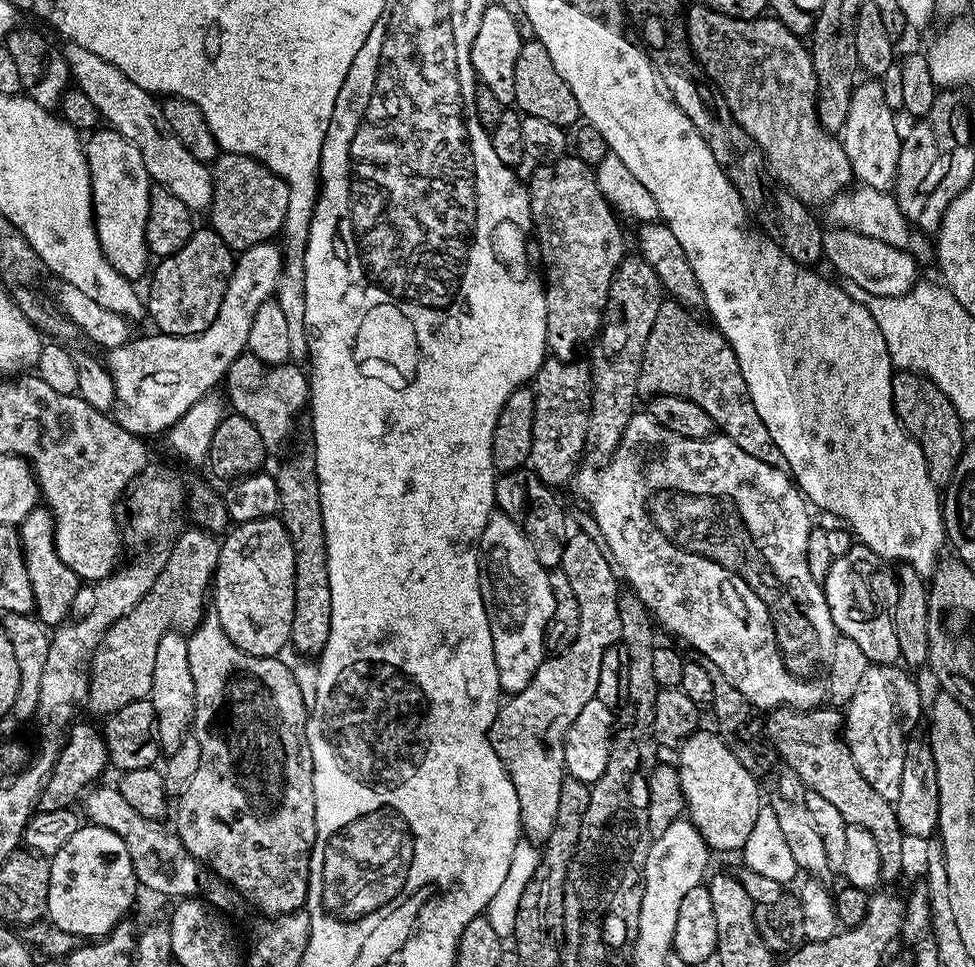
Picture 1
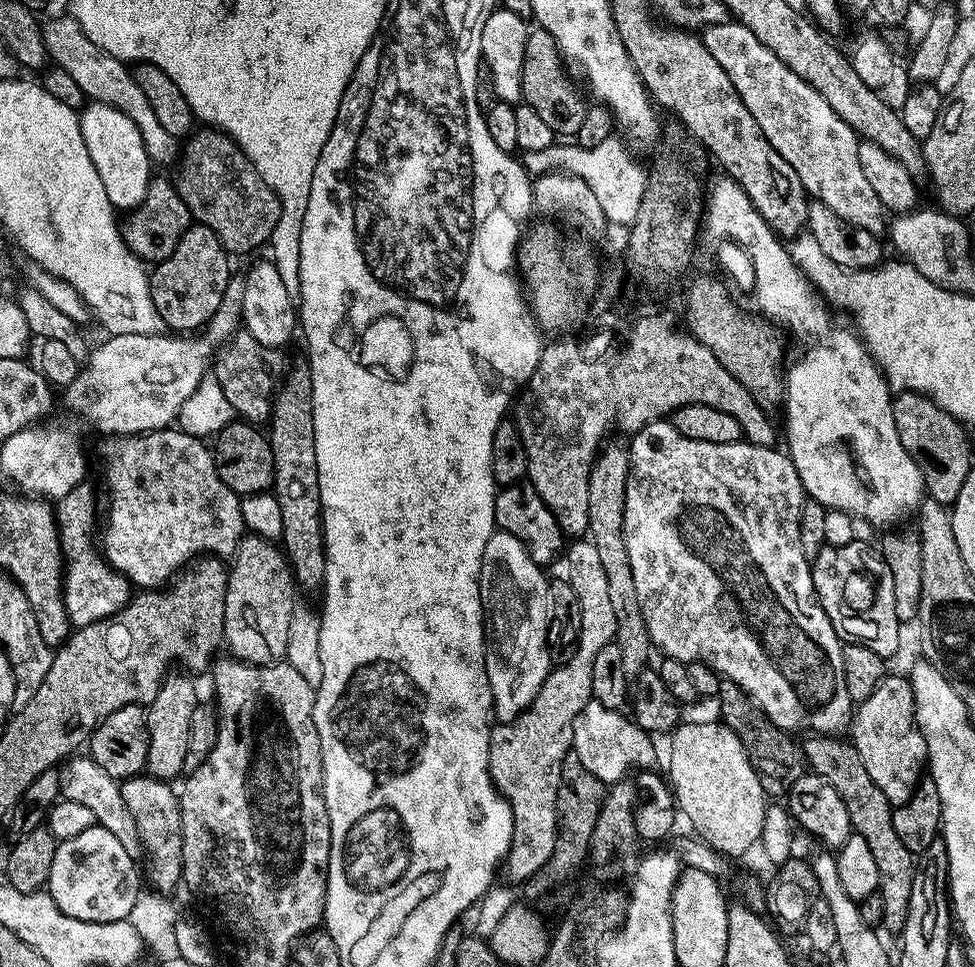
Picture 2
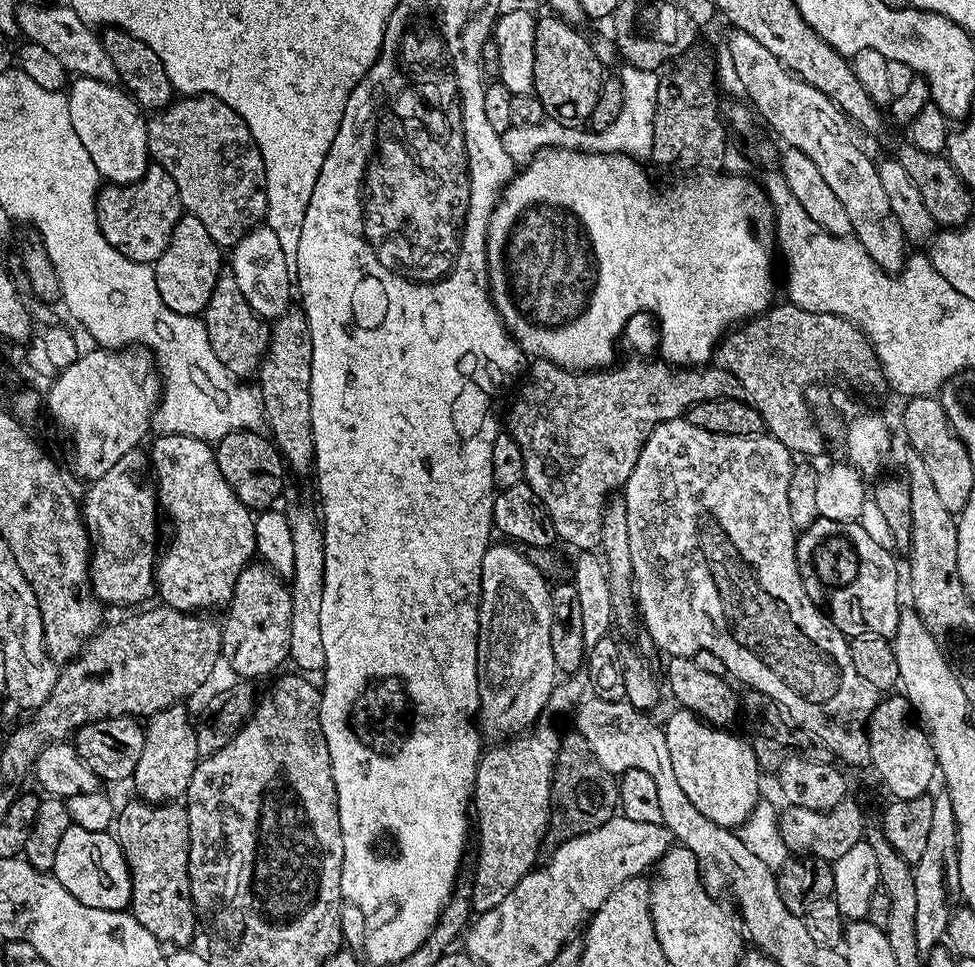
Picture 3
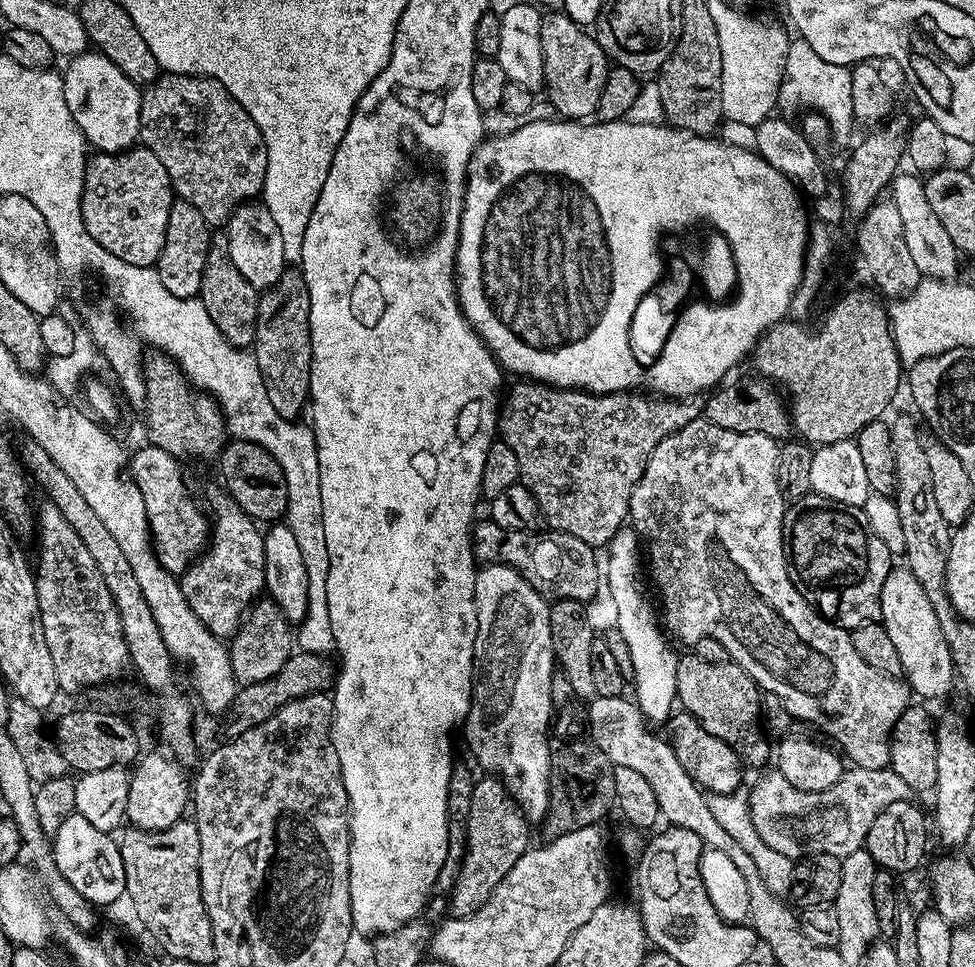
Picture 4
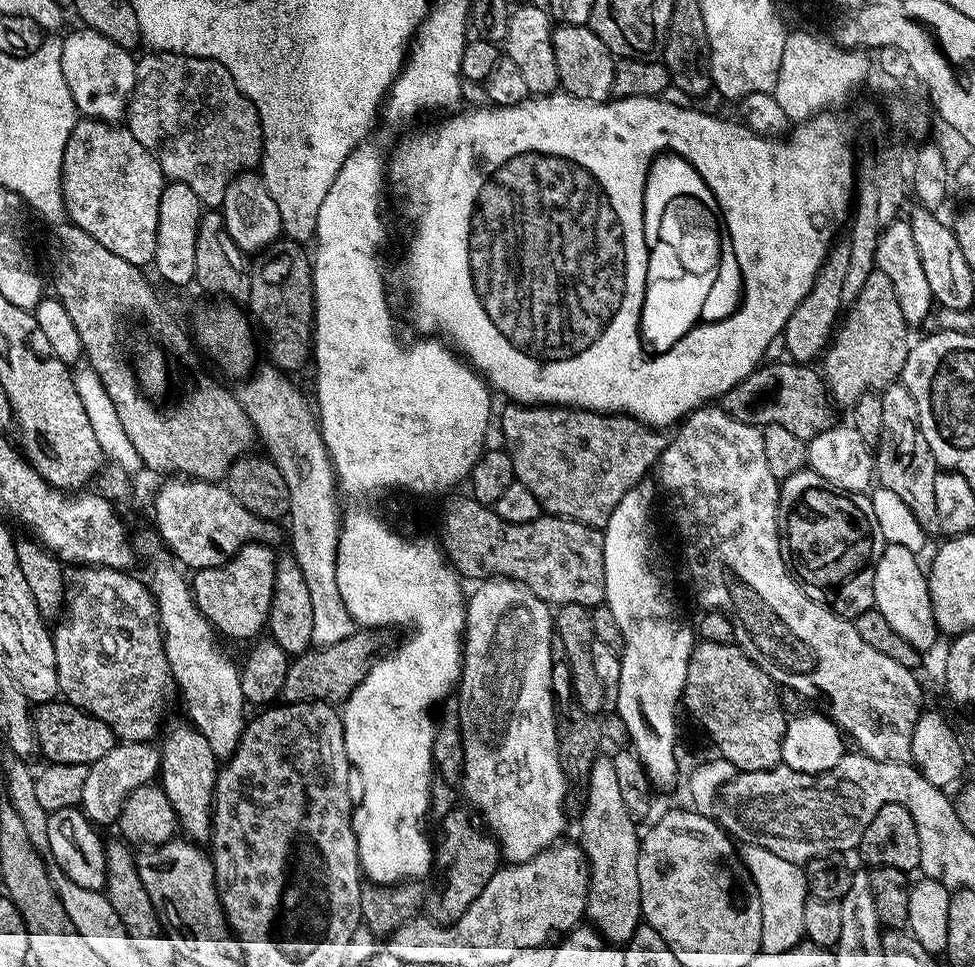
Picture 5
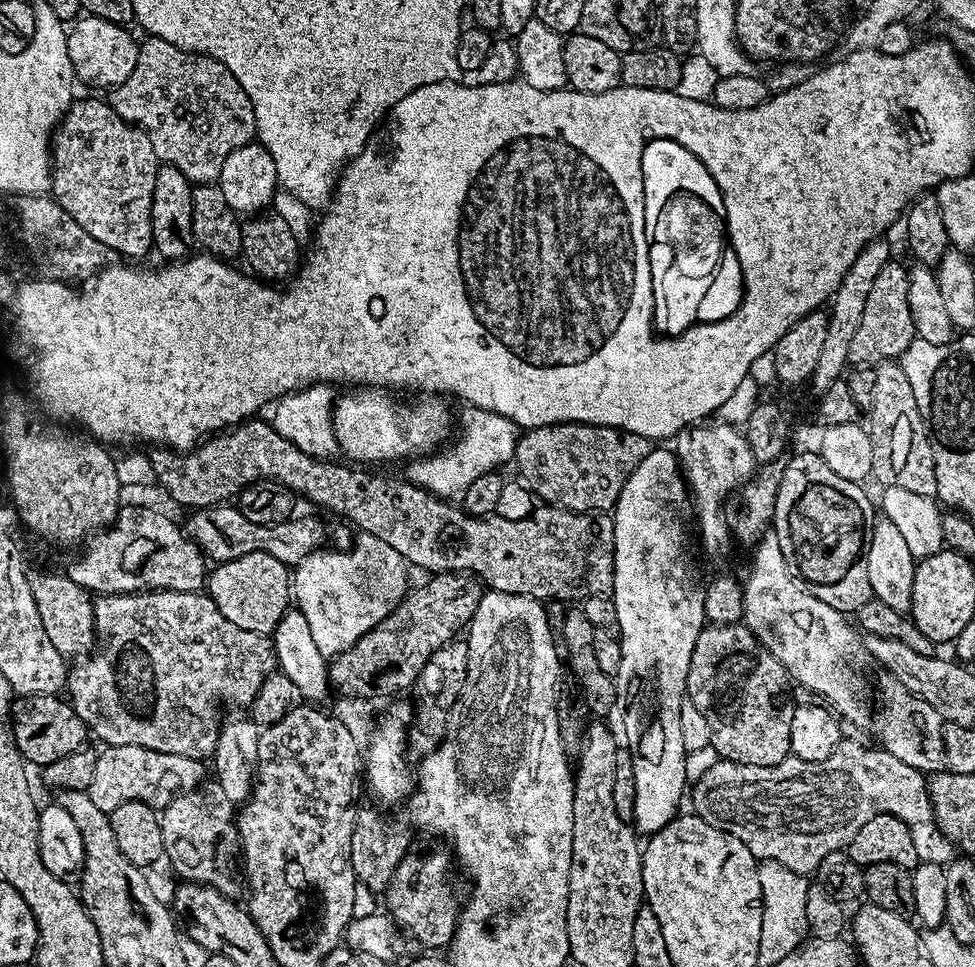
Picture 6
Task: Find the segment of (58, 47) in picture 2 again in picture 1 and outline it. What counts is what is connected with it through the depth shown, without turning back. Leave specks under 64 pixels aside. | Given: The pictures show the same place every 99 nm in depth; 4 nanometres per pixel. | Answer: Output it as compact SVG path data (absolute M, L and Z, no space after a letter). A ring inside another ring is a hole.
M69 43L67 47L63 49L63 54L68 60L68 70L75 87L80 88L82 94L86 94L86 98L90 98L90 102L94 102L94 106L100 111L101 121L106 122L107 127L113 128L115 132L122 134L122 138L126 138L130 142L134 142L134 146L138 146L138 150L142 154L142 162L146 162L149 177L159 187L170 190L170 194L174 194L174 198L186 202L186 206L193 214L200 214L203 208L204 211L211 209L212 174L209 165L203 160L194 158L194 154L190 154L190 150L186 150L186 146L182 146L182 142L178 142L178 138L172 133L170 126L166 126L161 101L153 93L142 90L142 86L138 86L138 82L130 82L130 78L126 78L126 74L122 74L122 70L118 70L118 66L106 62L106 58L98 58L98 54L90 54L90 50L86 50L86 46Z

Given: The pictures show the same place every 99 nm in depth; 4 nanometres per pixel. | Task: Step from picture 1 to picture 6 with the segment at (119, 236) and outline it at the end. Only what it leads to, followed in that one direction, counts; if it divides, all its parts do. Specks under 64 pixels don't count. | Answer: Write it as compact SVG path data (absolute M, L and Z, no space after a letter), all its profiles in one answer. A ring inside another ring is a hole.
M87 14L81 15L67 29L70 62L73 63L75 79L81 85L93 84L96 88L111 90L130 78L134 62L138 62L140 44L128 31L123 24L106 22L106 18Z

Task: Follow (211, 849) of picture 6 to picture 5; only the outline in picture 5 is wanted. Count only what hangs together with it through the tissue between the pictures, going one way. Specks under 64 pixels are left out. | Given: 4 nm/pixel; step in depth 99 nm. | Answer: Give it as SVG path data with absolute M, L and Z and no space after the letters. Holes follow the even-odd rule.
M183 723L172 727L160 745L160 787L175 810L181 831L194 842L204 842L211 837L218 758L205 736L193 725Z

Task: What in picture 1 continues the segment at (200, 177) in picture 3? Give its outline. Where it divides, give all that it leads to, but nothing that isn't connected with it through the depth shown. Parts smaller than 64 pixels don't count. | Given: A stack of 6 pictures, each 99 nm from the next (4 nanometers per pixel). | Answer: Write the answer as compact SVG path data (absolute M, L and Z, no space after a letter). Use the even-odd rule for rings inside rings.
M224 152L217 156L210 171L210 226L233 253L239 254L259 244L267 244L281 235L286 210L290 206L290 190L280 176L274 175L260 161L252 160L249 156L236 156L233 152Z

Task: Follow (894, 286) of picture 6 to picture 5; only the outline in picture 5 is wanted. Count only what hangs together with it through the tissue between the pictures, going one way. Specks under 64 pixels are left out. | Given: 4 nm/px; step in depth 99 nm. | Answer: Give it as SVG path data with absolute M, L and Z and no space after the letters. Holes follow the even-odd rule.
M879 270L872 272L870 278L866 278L866 286L862 286L858 298L843 313L832 343L822 356L822 375L833 405L841 409L844 407L844 410L851 409L858 398L862 398L862 394L879 394L888 385L897 383L908 357L908 332L910 325L906 318L902 318L902 309L894 294L894 282L890 282L890 278L886 278L886 274Z

